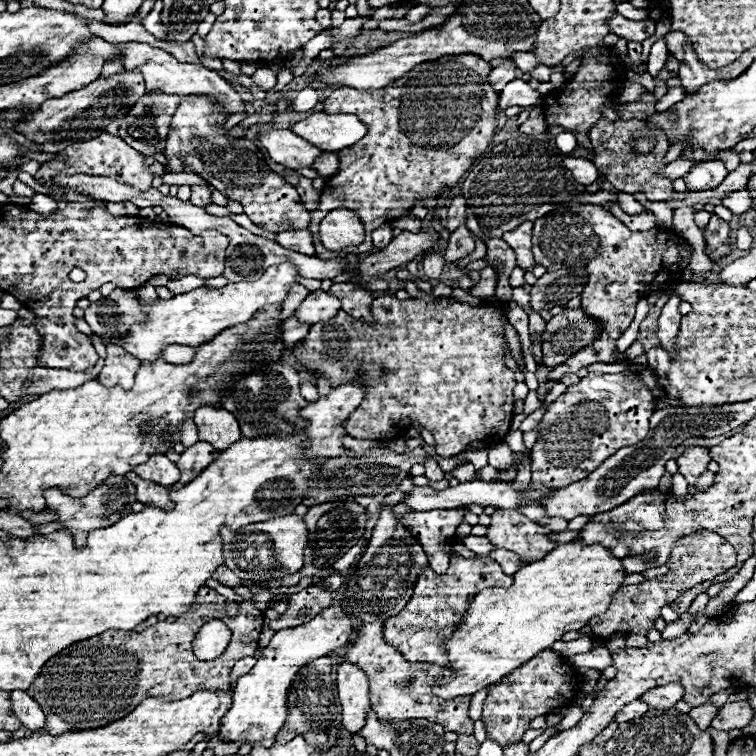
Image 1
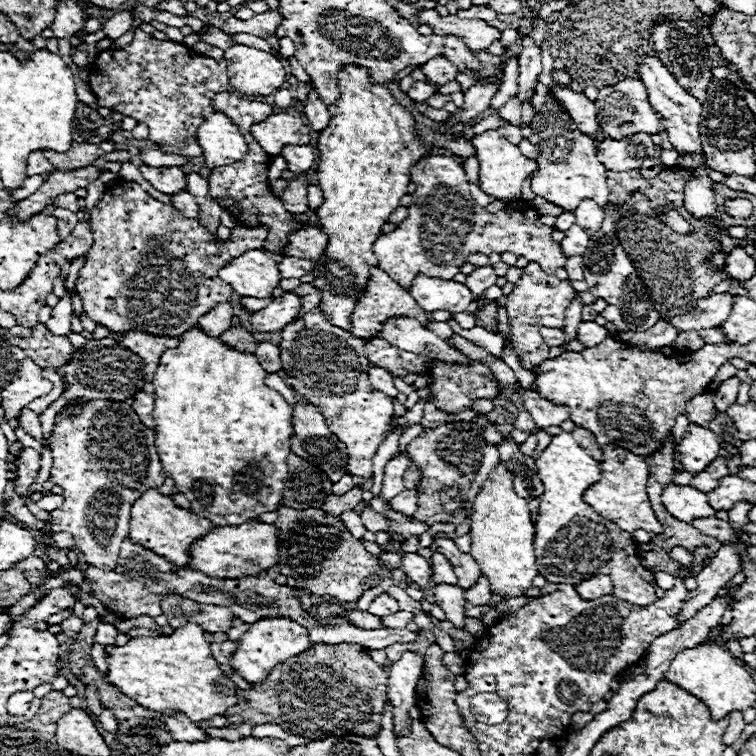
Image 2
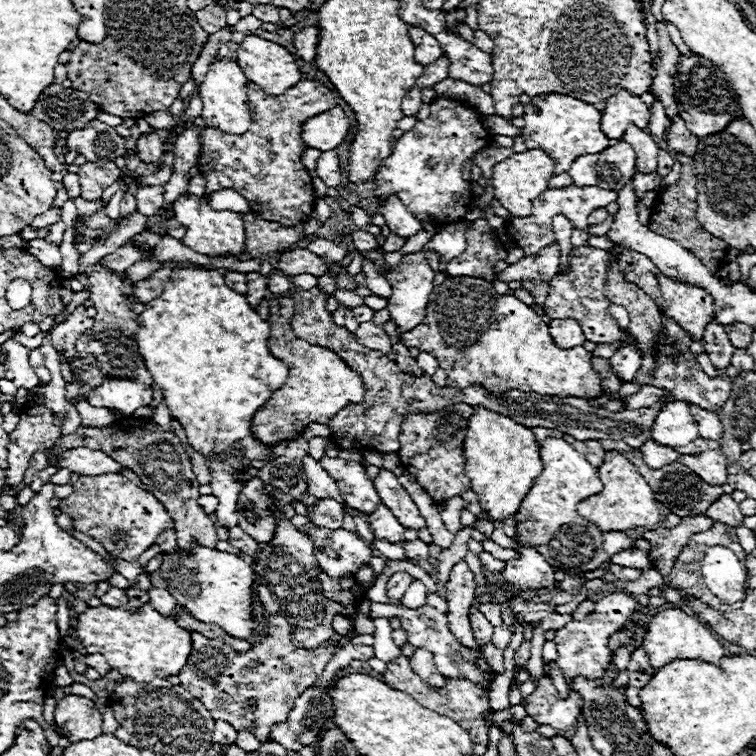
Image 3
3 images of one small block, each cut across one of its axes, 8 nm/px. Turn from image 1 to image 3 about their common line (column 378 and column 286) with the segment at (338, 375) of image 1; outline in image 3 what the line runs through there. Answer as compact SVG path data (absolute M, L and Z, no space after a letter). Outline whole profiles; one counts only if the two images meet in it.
M272 298L270 302L270 318L268 324L272 326L270 350L276 358L280 358L288 366L288 378L276 394L254 414L252 418L252 434L262 444L276 444L282 440L298 438L310 422L326 424L338 410L352 402L362 402L364 386L360 376L346 366L346 362L336 356L332 350L314 346L296 338L290 320L294 316L294 300L286 298Z

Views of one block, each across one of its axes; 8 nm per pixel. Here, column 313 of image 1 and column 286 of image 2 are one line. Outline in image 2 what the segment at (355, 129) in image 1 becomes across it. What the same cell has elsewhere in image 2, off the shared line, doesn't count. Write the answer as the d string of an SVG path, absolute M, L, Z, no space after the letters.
M270 114L264 122L254 124L250 134L270 156L278 156L286 144L310 144L312 130L300 118L288 114Z

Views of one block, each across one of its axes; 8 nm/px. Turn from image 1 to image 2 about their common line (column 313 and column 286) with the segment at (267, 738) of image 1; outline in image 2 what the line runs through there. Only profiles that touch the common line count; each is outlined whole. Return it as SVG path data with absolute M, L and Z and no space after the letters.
M264 618L260 622L254 622L250 626L250 630L238 640L238 648L232 656L232 668L238 676L242 676L246 682L260 686L270 670L282 662L286 662L288 658L302 654L310 648L310 638L308 638L308 630L304 626L298 626L296 622L288 620L288 618Z

